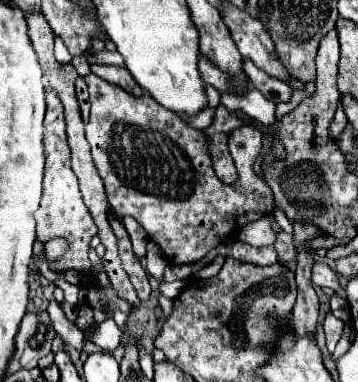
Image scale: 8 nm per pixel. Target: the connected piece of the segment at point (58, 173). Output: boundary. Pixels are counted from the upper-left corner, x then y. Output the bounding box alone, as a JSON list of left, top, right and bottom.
[34,91,96,273]

